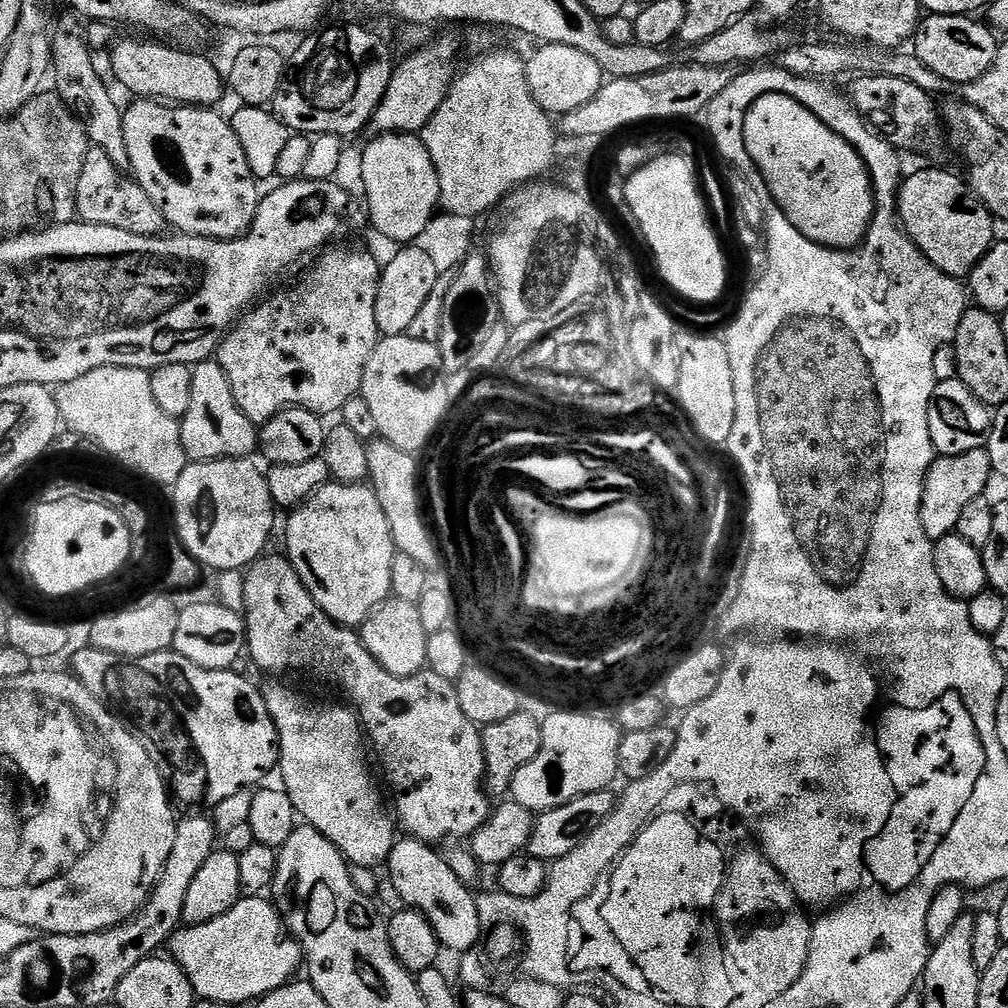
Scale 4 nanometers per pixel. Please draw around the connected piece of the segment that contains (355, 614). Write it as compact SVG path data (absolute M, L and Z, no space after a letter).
M329 482L289 516L284 544L298 578L334 623L359 629L364 619L392 596L390 565L397 551L382 502L367 483Z

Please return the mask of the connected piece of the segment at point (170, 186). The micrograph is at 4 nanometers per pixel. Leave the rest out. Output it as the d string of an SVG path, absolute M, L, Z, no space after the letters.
M140 98L132 103L136 104L123 109L124 133L126 134L128 153L132 163L130 172L136 183L142 186L142 190L146 190L146 194L150 194L150 198L158 206L158 210L163 214L165 221L171 227L173 224L176 227L173 229L177 233L190 236L205 236L211 240L235 240L236 237L244 235L248 231L249 226L254 222L256 211L262 199L262 192L256 189L256 184L258 184L257 177L253 176L250 166L246 162L246 154L242 154L242 142L238 142L231 123L225 117L223 120L216 113L216 110L208 106L173 106L171 103L157 102L152 98Z

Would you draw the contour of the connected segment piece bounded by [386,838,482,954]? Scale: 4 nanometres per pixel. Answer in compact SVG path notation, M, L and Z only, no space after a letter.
M411 838L397 839L390 850L390 858L386 865L387 879L402 894L402 899L411 911L420 912L434 926L434 934L438 934L441 945L452 952L468 954L476 943L481 943L482 925L476 896L470 888L463 884L449 866L443 862L439 851L433 845L422 840Z

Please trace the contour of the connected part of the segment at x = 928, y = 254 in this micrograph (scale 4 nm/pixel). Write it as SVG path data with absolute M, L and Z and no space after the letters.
M924 168L913 176L903 177L898 193L898 219L921 254L938 266L942 274L957 278L971 276L974 266L982 262L998 239L997 221L968 187L965 177L940 168Z

